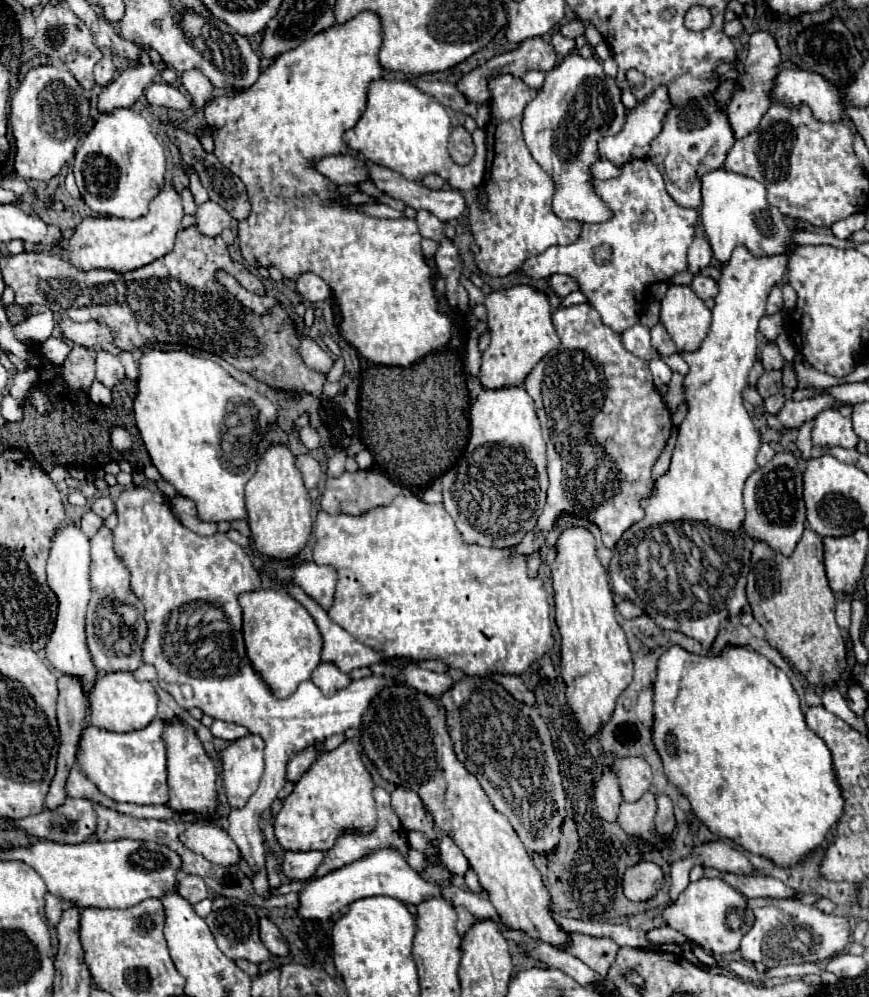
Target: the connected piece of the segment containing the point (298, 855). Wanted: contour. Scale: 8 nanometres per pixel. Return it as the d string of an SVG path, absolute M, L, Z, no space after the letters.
M286 852L282 870L288 878L298 882L310 882L316 876L316 870L322 866L324 852Z

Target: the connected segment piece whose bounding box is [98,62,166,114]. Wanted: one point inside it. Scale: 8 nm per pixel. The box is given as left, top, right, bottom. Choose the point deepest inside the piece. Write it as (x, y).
(122, 93)

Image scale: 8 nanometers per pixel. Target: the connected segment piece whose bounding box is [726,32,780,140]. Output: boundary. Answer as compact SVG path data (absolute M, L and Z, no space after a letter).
M768 32L752 34L748 41L748 58L744 62L740 78L740 90L732 96L730 104L726 106L726 116L736 140L754 132L754 128L758 128L762 116L766 114L766 108L770 108L770 90L774 84L774 76L778 74L778 68L780 68L780 50L774 38Z

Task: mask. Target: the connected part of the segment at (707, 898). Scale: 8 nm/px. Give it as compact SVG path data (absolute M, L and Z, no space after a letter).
M702 878L698 882L690 882L678 900L664 910L662 916L670 928L682 932L686 938L714 954L736 952L740 948L742 936L754 924L754 914L750 912L746 898L720 878Z

